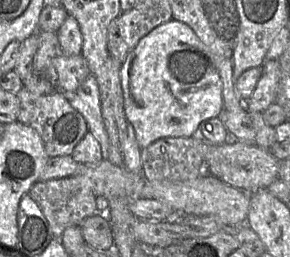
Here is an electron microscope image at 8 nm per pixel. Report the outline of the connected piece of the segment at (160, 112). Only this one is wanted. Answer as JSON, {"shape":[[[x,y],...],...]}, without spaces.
{"shape":[[[175,19],[144,36],[120,66],[125,116],[134,128],[141,149],[161,138],[194,137],[203,121],[218,117],[223,109],[222,80],[213,56],[194,31]]]}

